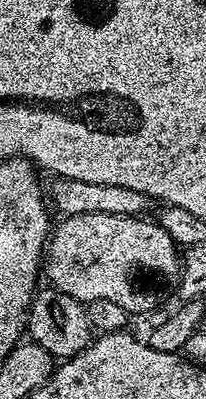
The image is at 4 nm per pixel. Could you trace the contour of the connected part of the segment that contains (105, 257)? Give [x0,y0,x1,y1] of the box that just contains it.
[43,214,183,316]

